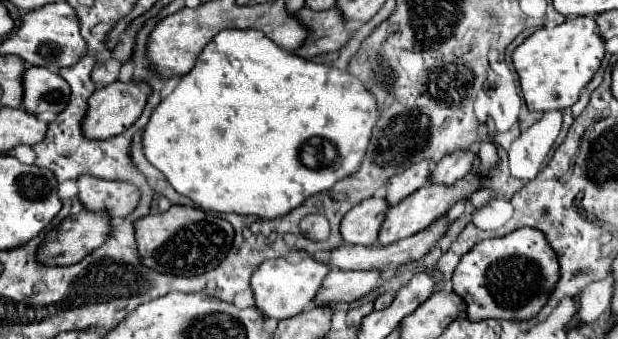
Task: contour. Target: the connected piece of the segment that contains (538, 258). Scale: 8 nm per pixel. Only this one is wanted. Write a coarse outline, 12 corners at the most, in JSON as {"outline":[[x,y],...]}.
{"outline":[[535,229],[485,239],[453,271],[471,321],[531,319],[559,281]]}

